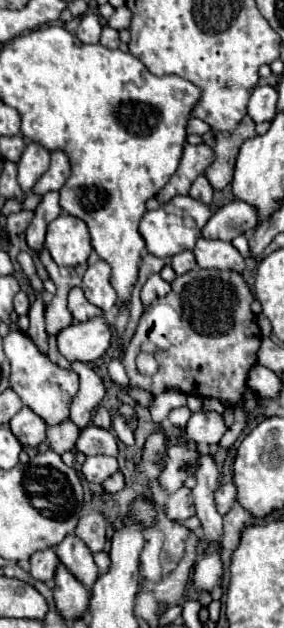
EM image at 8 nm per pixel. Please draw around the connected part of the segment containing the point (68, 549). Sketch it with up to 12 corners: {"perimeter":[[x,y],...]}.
{"perimeter":[[75,534],[57,556],[79,582],[93,586],[99,570],[91,550]]}

